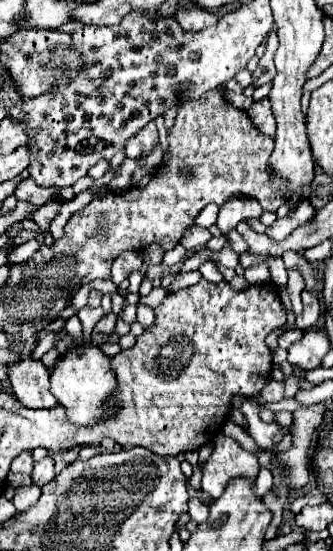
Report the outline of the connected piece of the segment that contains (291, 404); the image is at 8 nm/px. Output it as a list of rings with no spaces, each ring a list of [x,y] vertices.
[[[292,397],[288,399],[283,399],[282,401],[277,403],[266,403],[264,404],[264,406],[273,412],[279,412],[282,410],[294,412],[302,405],[299,402],[297,402],[294,397]]]

